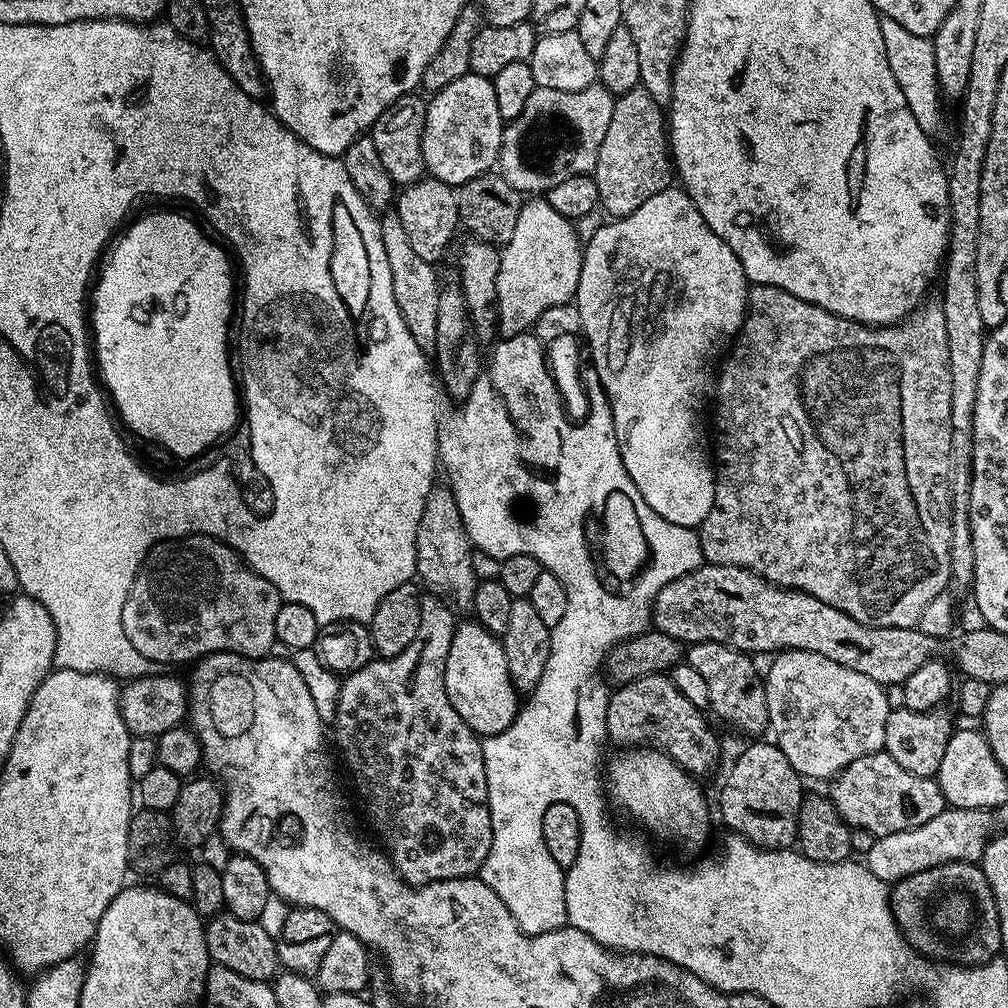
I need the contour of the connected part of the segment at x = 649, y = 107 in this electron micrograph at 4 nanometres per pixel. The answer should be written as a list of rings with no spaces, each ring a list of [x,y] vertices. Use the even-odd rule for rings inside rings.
[[[639,86],[617,95],[615,101],[614,114],[610,114],[610,126],[606,126],[606,138],[602,138],[594,173],[599,207],[612,218],[634,214],[642,202],[669,188],[674,180],[665,109]]]

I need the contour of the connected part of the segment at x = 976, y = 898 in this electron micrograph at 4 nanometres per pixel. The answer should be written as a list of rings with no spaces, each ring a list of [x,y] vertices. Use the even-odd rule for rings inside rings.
[[[950,862],[898,880],[891,885],[890,903],[900,931],[925,958],[979,966],[1001,951],[998,906],[979,863]]]

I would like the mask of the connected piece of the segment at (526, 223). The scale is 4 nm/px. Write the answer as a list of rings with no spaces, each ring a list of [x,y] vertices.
[[[528,198],[523,201],[514,234],[500,252],[500,265],[496,279],[495,311],[498,313],[498,332],[501,337],[527,332],[548,307],[569,303],[575,297],[578,278],[582,270],[582,241],[577,236],[577,225],[568,220],[546,198]]]

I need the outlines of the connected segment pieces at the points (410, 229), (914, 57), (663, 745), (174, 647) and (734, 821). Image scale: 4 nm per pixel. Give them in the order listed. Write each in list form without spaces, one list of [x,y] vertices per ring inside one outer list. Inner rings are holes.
[[[422,178],[413,184],[403,185],[394,200],[394,211],[406,230],[410,246],[417,252],[422,262],[439,265],[448,243],[456,236],[460,224],[456,192],[453,185],[444,184],[435,178]]]
[[[881,19],[882,43],[886,45],[886,62],[894,74],[894,82],[902,86],[902,95],[906,98],[906,106],[910,106],[910,114],[914,114],[918,126],[929,134],[936,134],[943,122],[944,116],[940,113],[942,93],[938,86],[938,74],[934,66],[934,46],[931,39],[918,34],[910,34],[906,26],[898,26],[898,22]]]
[[[659,674],[640,677],[621,684],[609,695],[606,710],[607,739],[624,744],[625,749],[651,746],[685,768],[691,776],[704,778],[716,768],[720,760],[720,740],[712,733],[705,713],[683,696],[682,690],[674,686],[671,675]]]
[[[197,534],[194,536],[182,536],[178,540],[162,540],[156,544],[146,555],[144,561],[140,564],[140,569],[136,571],[136,577],[132,583],[130,594],[126,598],[126,606],[122,606],[122,630],[126,634],[126,638],[130,638],[130,643],[134,645],[134,650],[138,650],[138,654],[142,654],[142,658],[152,661],[153,665],[160,664],[184,664],[195,662],[208,656],[212,652],[236,652],[239,656],[251,656],[253,658],[264,658],[272,651],[273,644],[276,643],[276,631],[274,630],[274,622],[278,618],[278,610],[282,603],[282,597],[270,582],[266,582],[266,578],[262,578],[259,574],[248,565],[243,556],[239,552],[224,544],[220,540],[216,540],[213,536]]]
[[[775,742],[752,744],[749,748],[741,750],[740,757],[733,762],[732,769],[729,770],[728,777],[720,788],[720,816],[724,819],[728,830],[749,840],[757,848],[791,849],[797,843],[798,814],[800,804],[806,795],[806,789],[800,783],[802,783],[800,773],[794,770],[794,766],[790,766],[790,758],[782,754],[782,750]]]

